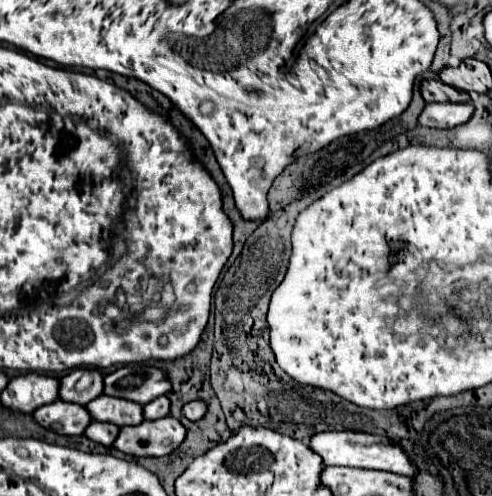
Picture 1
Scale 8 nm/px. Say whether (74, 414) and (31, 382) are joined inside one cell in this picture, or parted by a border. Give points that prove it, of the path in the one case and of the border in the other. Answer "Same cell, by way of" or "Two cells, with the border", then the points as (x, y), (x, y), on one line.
Two cells, with the border (33, 414), (36, 409), (48, 403), (53, 403), (59, 398)

